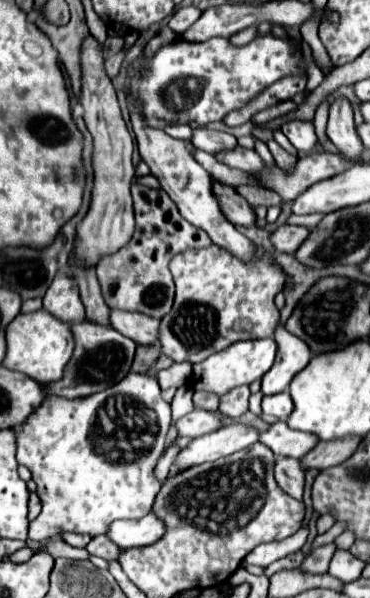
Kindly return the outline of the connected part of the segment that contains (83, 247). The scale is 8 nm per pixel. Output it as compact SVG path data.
M93 37L83 43L83 89L81 89L81 105L85 109L85 125L93 137L93 191L91 205L85 219L77 225L79 247L77 257L87 265L97 265L97 261L107 255L119 251L135 231L133 219L133 201L129 193L129 185L135 175L135 167L131 163L133 141L121 117L121 109L117 103L115 89L111 79L103 71L103 55Z

